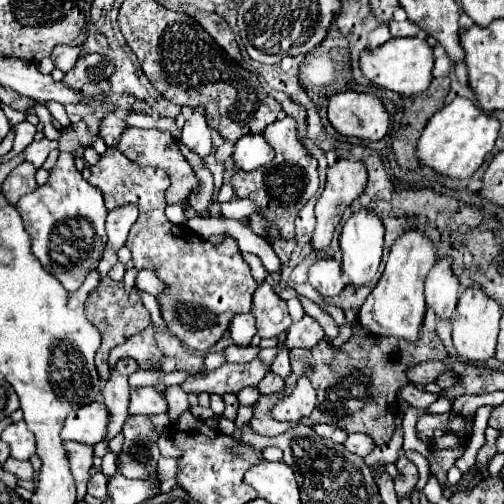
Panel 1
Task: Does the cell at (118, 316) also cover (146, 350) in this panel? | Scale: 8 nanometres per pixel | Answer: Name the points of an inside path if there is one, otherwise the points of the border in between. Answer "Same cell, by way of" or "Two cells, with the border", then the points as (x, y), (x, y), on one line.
Two cells, with the border (109, 375), (109, 352), (116, 345), (125, 343), (128, 339), (144, 332), (152, 325)

